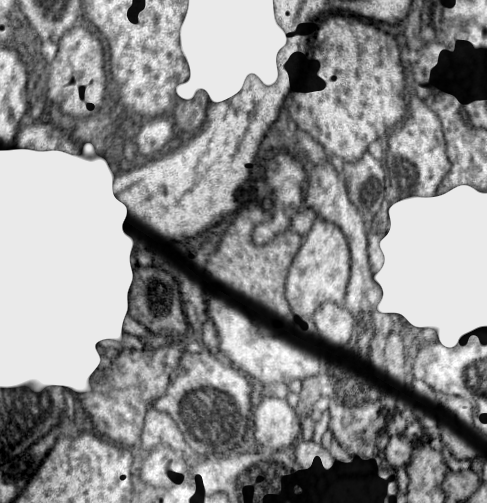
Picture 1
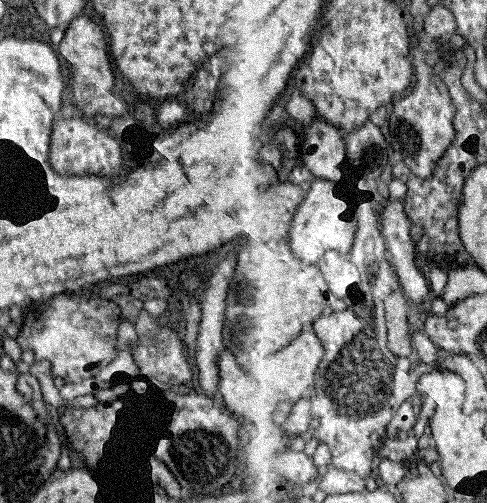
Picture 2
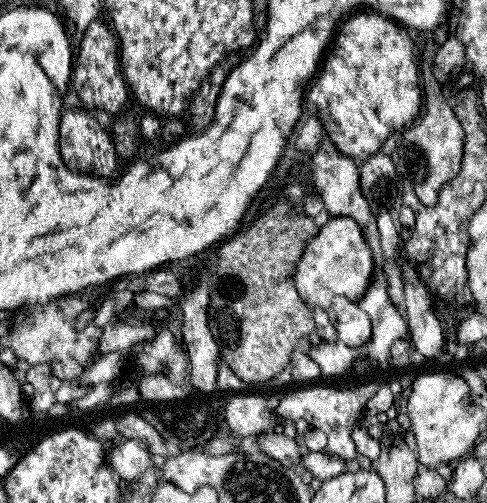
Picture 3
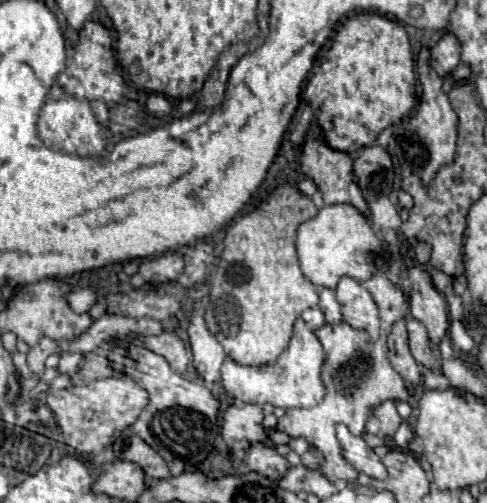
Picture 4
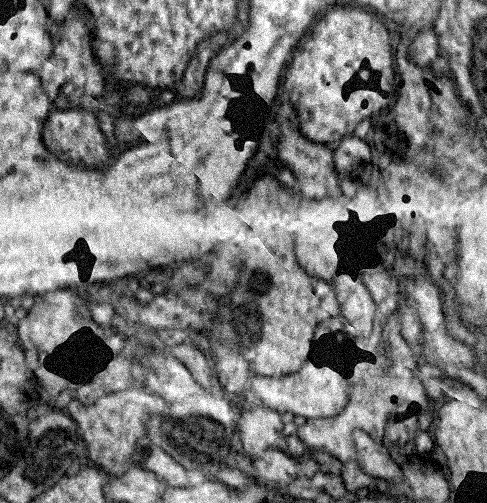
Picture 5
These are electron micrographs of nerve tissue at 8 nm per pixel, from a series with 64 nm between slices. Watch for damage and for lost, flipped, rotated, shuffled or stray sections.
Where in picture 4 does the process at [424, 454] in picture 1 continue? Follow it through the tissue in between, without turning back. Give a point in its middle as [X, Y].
[406, 478]

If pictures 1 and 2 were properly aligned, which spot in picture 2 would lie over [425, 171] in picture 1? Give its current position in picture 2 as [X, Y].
[431, 140]

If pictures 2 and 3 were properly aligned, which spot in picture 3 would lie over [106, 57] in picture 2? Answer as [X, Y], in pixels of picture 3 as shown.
[119, 64]

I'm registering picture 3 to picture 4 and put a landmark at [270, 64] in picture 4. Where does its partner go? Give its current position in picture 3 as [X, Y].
[269, 68]

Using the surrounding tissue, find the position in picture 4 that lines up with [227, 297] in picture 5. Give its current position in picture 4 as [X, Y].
[206, 288]

